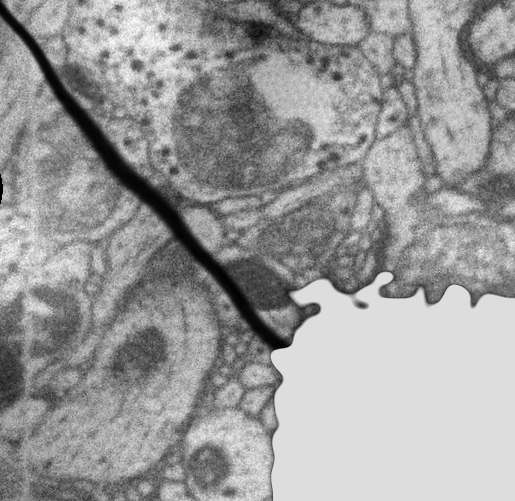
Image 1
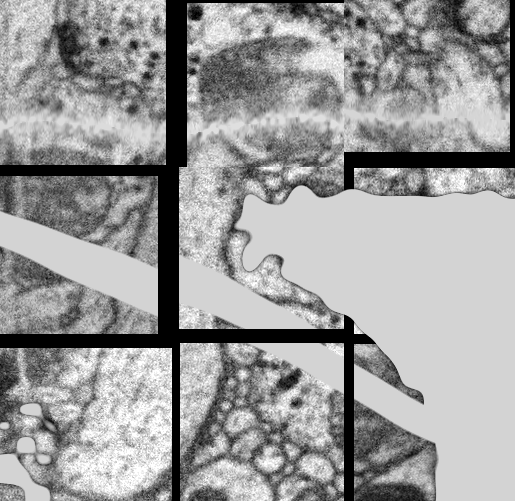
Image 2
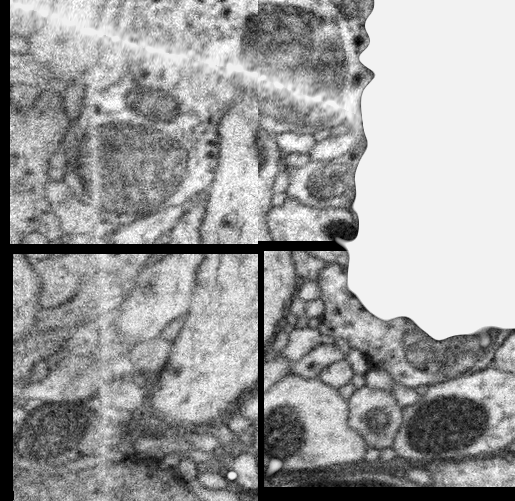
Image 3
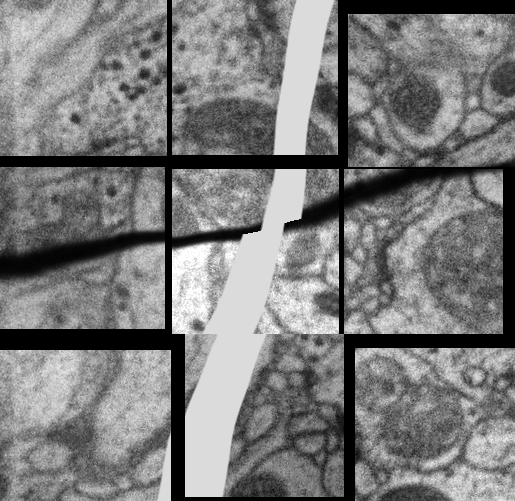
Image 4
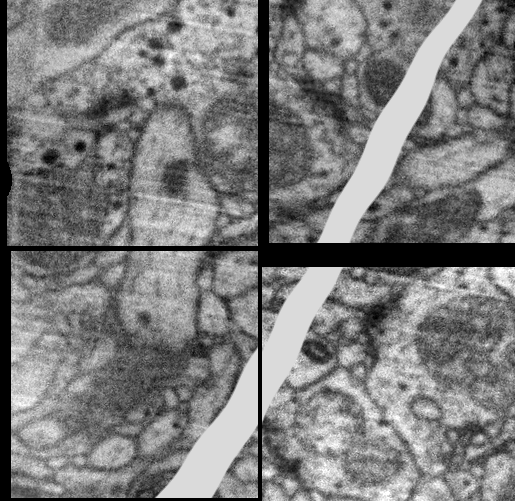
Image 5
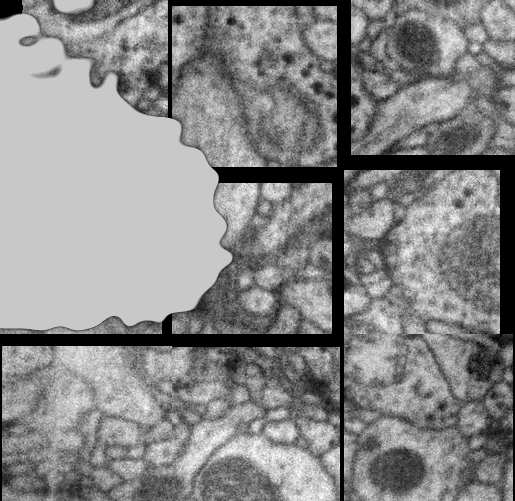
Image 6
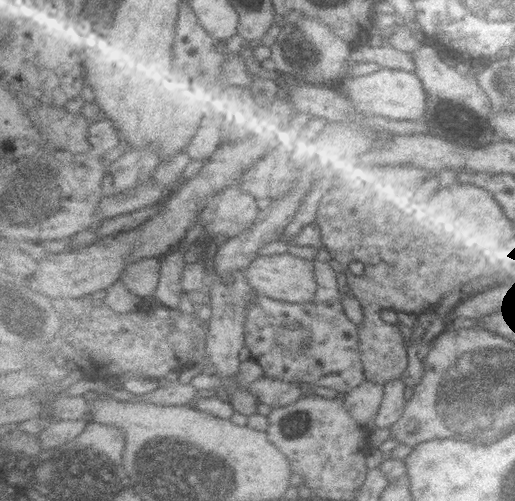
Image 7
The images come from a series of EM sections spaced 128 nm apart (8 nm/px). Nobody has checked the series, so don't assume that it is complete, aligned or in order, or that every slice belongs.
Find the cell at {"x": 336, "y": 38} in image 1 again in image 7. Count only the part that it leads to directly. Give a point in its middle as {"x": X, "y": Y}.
{"x": 213, "y": 10}

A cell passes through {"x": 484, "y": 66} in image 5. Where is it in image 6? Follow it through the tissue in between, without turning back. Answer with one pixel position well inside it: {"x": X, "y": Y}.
{"x": 502, "y": 24}

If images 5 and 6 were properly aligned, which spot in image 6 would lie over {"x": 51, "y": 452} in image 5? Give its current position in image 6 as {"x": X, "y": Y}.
{"x": 117, "y": 446}

